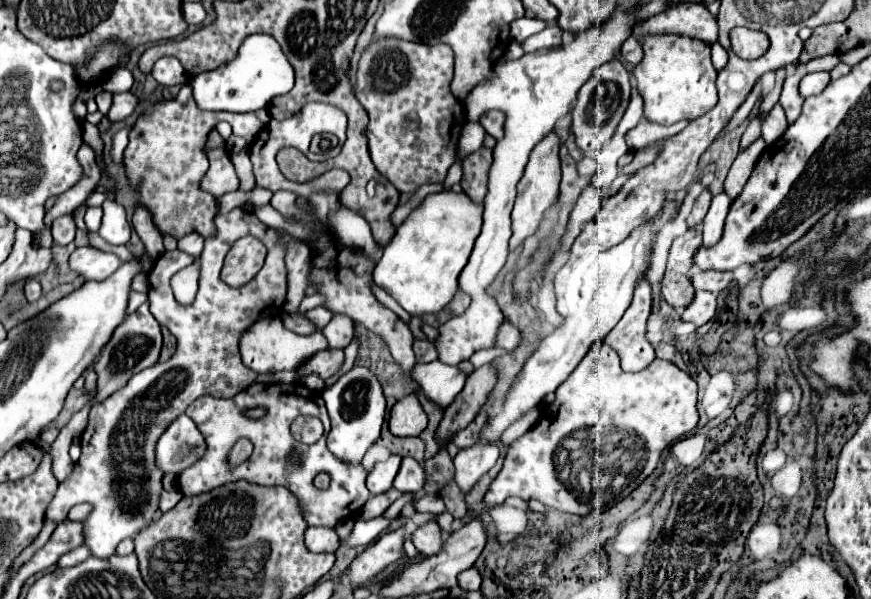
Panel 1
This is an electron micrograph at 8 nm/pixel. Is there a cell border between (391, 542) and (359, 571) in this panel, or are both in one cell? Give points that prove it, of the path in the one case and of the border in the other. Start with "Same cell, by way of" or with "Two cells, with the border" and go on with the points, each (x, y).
Same cell, by way of (380, 553), (363, 573)

